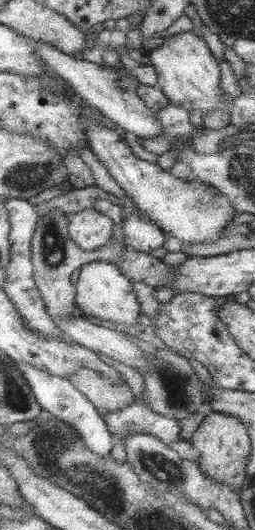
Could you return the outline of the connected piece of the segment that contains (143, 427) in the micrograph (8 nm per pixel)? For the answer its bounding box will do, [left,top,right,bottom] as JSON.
[106,400,180,445]

